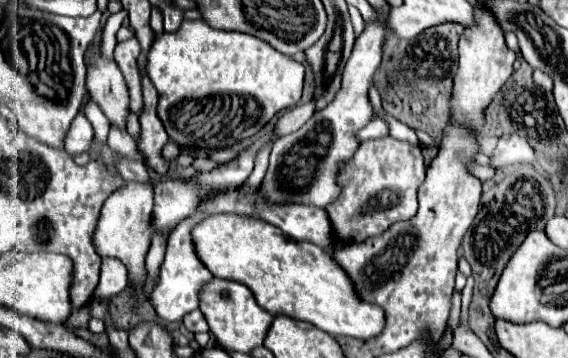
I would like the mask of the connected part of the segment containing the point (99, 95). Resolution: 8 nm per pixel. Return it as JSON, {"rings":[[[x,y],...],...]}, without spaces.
{"rings":[[[100,56],[88,68],[86,88],[90,90],[92,100],[100,106],[100,110],[108,118],[110,126],[126,130],[126,118],[130,114],[128,86],[124,84],[124,76],[118,64]]]}

